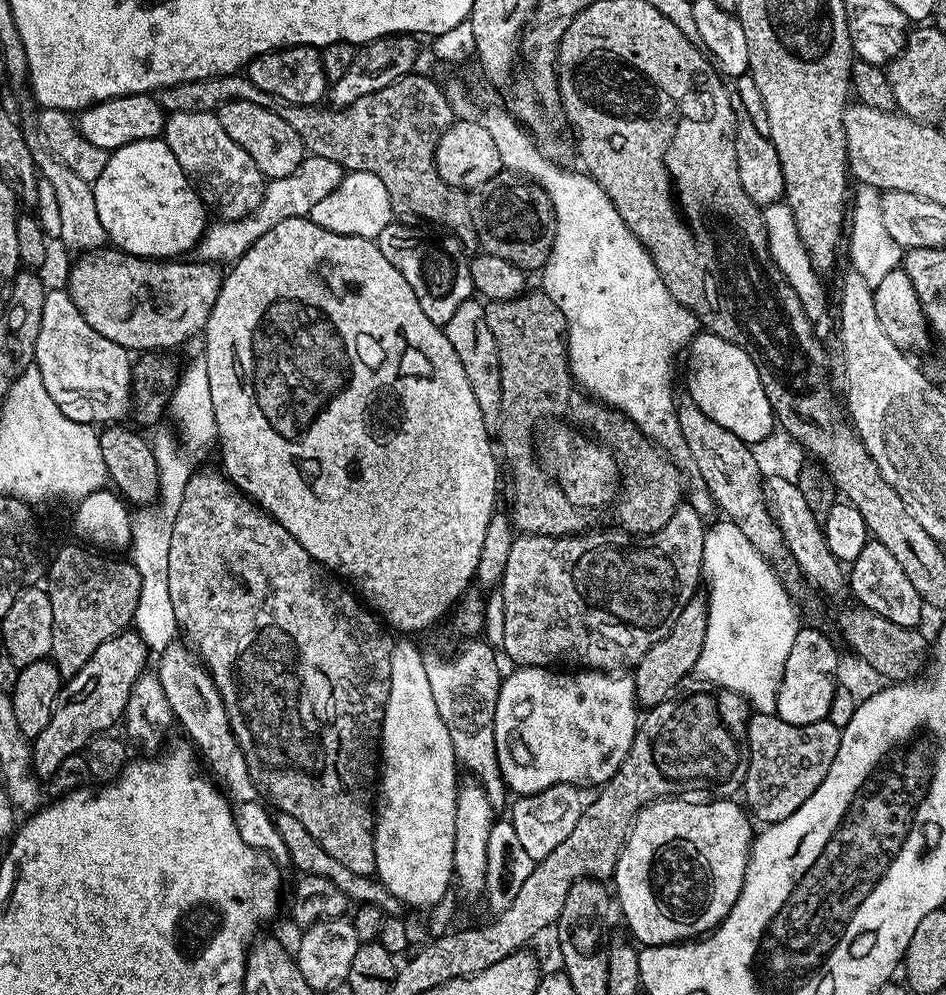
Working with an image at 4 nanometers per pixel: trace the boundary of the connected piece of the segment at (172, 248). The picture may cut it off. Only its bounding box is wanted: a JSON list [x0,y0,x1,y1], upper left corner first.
[92,138,209,257]

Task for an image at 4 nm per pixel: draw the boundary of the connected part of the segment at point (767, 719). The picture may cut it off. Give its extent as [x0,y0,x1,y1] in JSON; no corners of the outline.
[742,712,841,826]

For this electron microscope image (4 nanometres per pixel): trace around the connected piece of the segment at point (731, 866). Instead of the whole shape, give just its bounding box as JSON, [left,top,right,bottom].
[614,798,754,945]

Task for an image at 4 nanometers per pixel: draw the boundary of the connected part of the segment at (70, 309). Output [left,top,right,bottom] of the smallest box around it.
[34,290,134,426]

